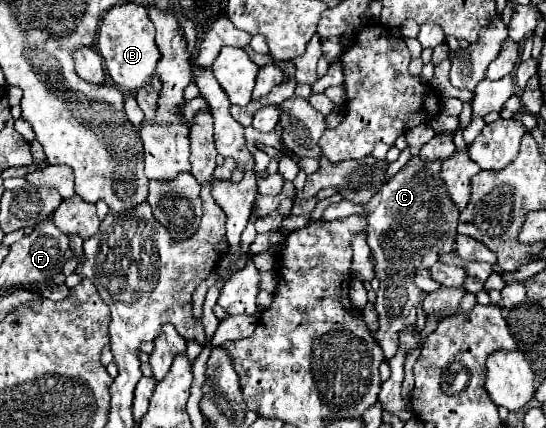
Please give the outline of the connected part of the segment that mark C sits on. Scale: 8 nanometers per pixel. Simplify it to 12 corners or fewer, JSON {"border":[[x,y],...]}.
{"border":[[413,156],[365,206],[381,282],[373,336],[389,360],[425,292],[413,282],[449,254],[459,208],[441,162]]}

